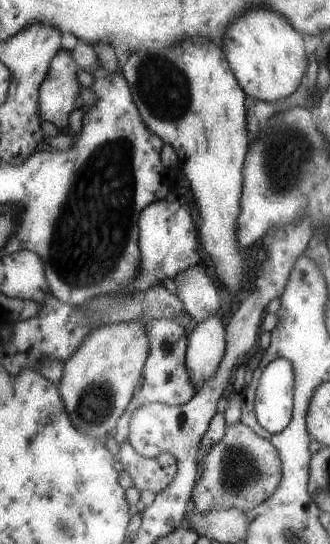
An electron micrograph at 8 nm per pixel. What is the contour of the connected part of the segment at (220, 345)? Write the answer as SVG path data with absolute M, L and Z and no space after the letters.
M212 316L202 324L194 324L189 334L188 366L198 388L212 380L228 352L228 331L220 316Z

